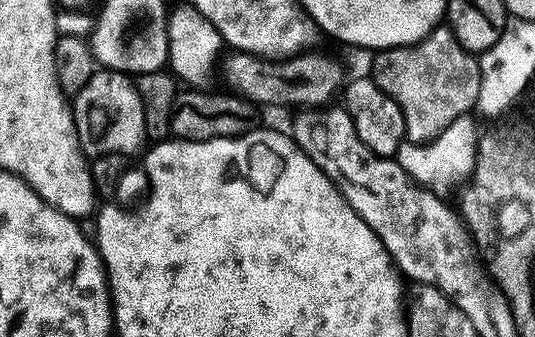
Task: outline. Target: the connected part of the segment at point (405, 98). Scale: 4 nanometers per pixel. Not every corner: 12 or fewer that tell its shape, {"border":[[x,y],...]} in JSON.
{"border":[[451,28],[382,48],[370,78],[425,144],[475,109],[479,59]]}

